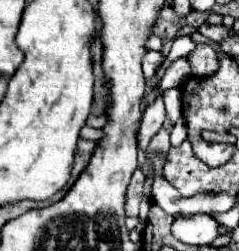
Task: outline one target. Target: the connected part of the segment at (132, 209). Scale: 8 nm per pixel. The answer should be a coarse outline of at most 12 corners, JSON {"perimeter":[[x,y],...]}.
{"perimeter":[[137,169],[127,188],[125,214],[137,217],[146,175]]}

